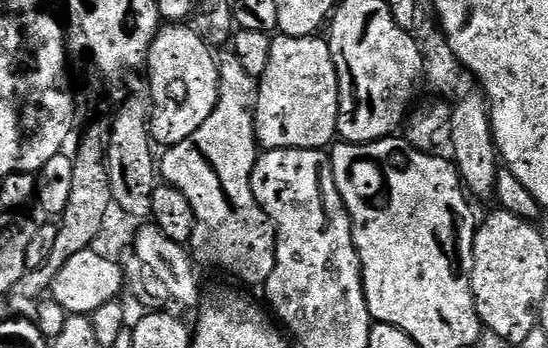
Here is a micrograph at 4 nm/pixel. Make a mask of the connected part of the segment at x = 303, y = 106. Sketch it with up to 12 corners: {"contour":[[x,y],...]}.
{"contour":[[279,33],[258,83],[259,147],[322,150],[338,134],[325,37]]}

